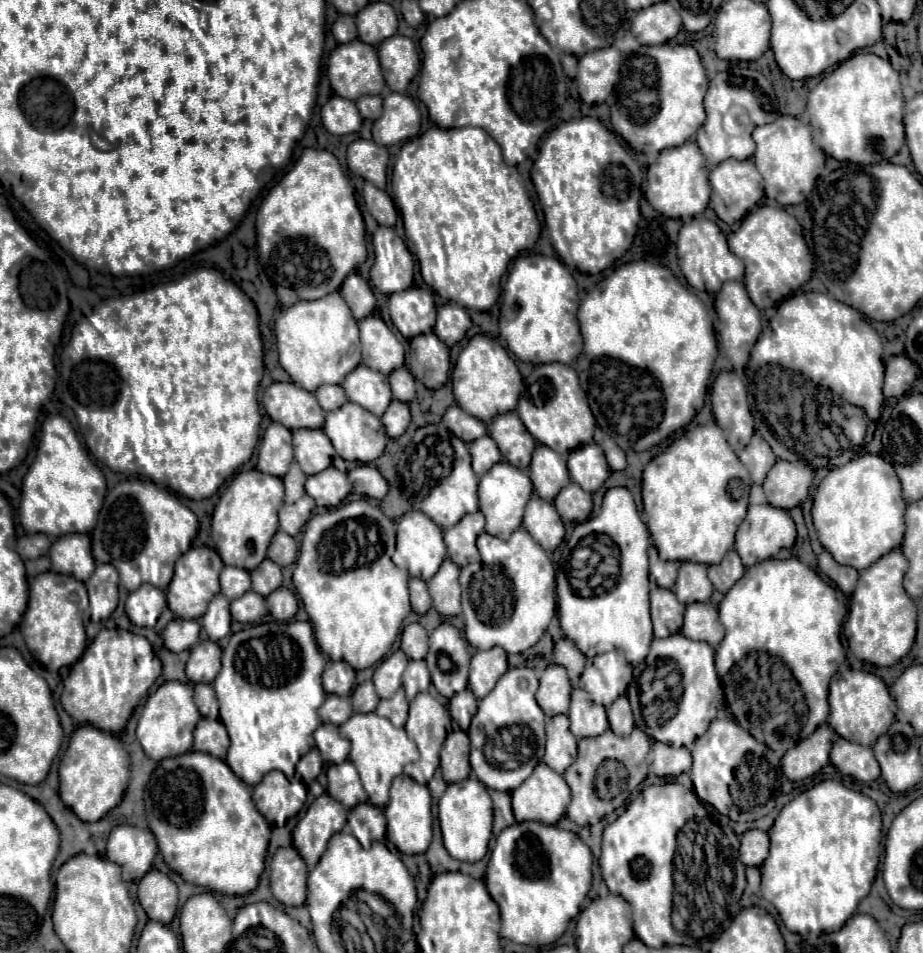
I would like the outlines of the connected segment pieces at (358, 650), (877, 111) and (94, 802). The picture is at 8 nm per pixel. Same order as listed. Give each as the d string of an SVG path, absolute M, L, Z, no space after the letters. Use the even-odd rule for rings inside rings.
M357 499L357 501L351 501L351 503L345 503L343 507L337 507L337 509L331 509L327 513L319 513L319 515L313 515L307 525L305 525L305 531L303 531L303 539L301 539L301 551L299 551L299 557L297 557L297 563L295 563L295 571L293 571L293 585L303 601L303 607L309 615L309 621L313 625L313 633L315 633L315 639L317 639L317 645L319 649L329 655L333 661L347 661L355 671L359 669L367 669L367 667L373 667L377 661L381 661L389 649L393 647L397 635L401 633L401 623L403 619L411 613L411 603L409 603L409 589L407 589L407 583L409 583L409 573L399 569L393 561L391 561L391 555L395 551L395 523L383 515L383 511L375 505L371 505L369 501L365 499Z
M857 53L841 63L809 93L809 123L817 145L837 161L879 163L891 159L905 143L903 93L899 73L887 59Z
M81 725L69 739L69 747L59 763L59 795L81 821L95 823L119 805L129 781L129 755L118 735L105 733L93 725Z

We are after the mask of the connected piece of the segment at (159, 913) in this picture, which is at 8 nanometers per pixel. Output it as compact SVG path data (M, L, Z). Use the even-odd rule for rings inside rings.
M151 869L139 881L137 897L153 921L169 925L177 913L177 885L157 869Z

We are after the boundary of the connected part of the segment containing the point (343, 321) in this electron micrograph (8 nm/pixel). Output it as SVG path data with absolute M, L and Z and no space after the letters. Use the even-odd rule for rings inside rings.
M337 291L315 301L297 301L283 309L275 321L275 337L281 367L289 373L293 383L311 393L321 385L341 383L345 375L361 363L357 319L353 319Z

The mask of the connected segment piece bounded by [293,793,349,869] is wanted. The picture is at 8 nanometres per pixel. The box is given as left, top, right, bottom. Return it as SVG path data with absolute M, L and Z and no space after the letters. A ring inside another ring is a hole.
M327 793L307 807L305 817L293 829L293 845L305 859L309 869L317 865L329 837L343 829L347 821L347 811L349 809L345 805L341 805Z

